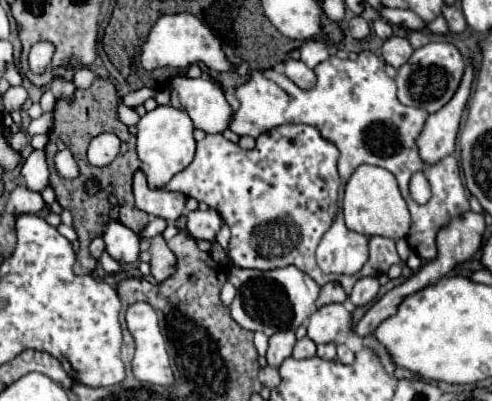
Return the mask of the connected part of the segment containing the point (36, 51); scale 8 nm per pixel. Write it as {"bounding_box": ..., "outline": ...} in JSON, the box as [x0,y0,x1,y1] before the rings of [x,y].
{"bounding_box":[29,41,55,71],"outline":[[[49,41],[35,43],[29,51],[29,69],[31,71],[45,71],[53,59],[53,53],[55,53],[55,45],[51,45]]]}

